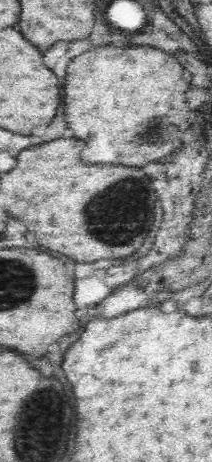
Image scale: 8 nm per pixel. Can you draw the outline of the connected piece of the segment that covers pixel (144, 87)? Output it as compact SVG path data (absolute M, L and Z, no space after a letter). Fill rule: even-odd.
M100 46L74 58L68 66L64 100L68 128L86 142L82 160L86 164L91 160L91 164L142 167L172 154L190 128L186 92L192 86L188 80L190 76L184 74L184 68L172 54L148 46L120 50ZM168 134L176 134L176 142L160 144Z

